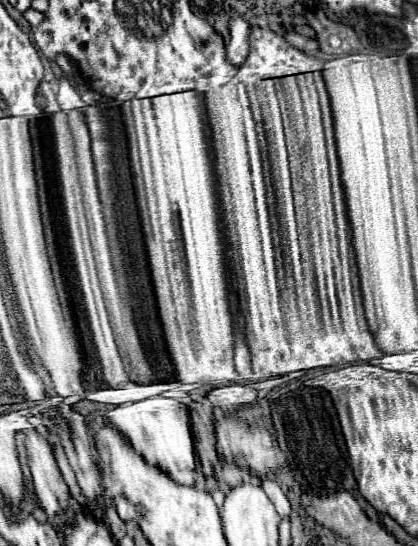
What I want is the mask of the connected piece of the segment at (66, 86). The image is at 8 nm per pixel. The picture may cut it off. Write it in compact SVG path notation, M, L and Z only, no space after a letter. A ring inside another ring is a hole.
M62 76L58 80L58 92L56 92L56 100L60 104L62 110L74 110L74 108L84 108L84 100L80 98L78 92L74 92L72 84Z

